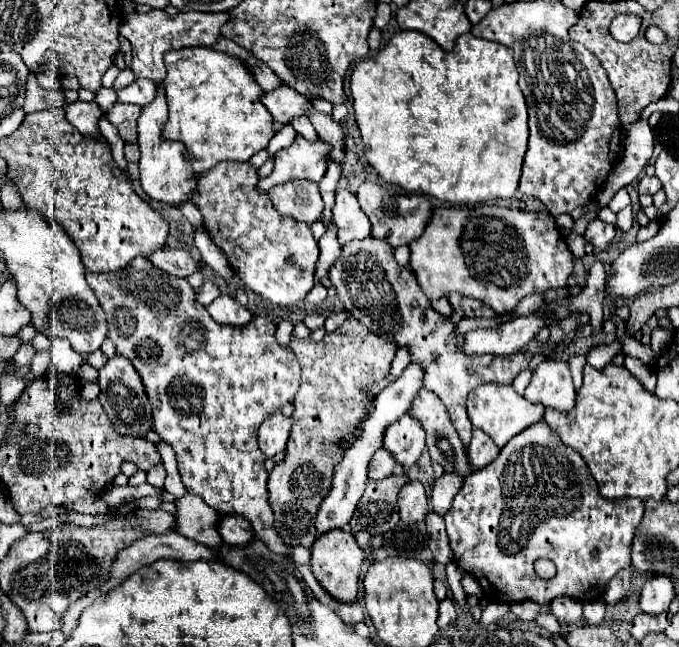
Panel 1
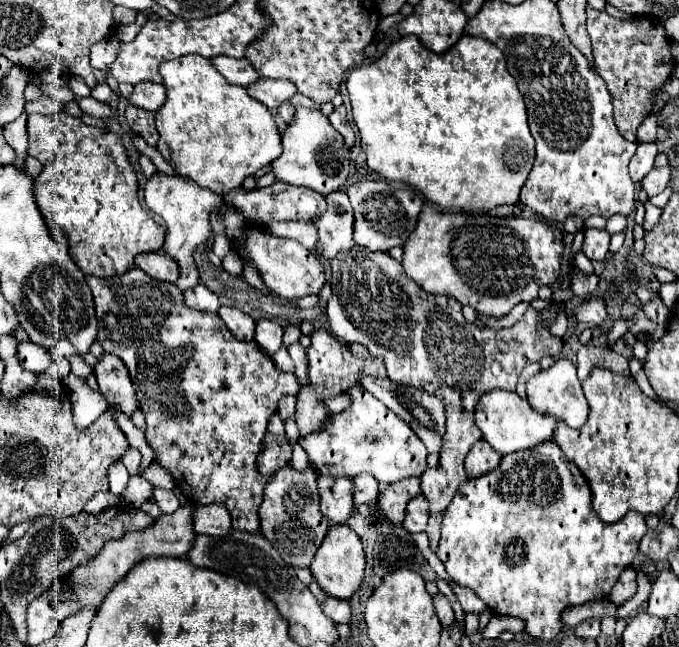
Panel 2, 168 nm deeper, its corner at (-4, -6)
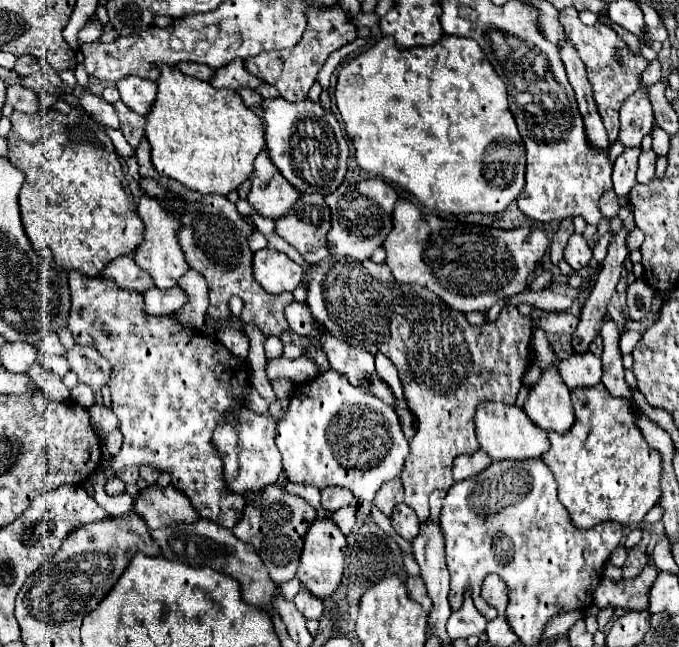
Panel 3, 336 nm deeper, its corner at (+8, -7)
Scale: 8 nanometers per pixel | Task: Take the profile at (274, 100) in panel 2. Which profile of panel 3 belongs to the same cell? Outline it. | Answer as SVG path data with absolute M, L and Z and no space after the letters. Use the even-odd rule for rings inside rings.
M232 60L232 64L226 64L224 68L218 68L214 72L214 76L210 78L210 84L214 88L230 88L230 90L238 90L238 88L256 88L262 84L260 78L252 76L246 66L244 60Z

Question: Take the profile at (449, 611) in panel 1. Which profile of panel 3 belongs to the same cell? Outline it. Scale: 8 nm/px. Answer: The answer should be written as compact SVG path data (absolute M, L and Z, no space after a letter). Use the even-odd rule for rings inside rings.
M408 576L406 588L408 588L408 596L410 596L412 600L416 600L418 604L422 604L422 608L424 608L426 612L432 610L432 600L428 598L426 584L424 584L422 576Z

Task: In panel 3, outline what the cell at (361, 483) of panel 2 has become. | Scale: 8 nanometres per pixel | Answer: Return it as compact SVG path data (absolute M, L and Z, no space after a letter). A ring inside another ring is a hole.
M324 488L322 492L322 498L320 498L320 506L326 510L326 512L332 512L332 510L338 510L342 506L348 506L352 502L352 494L350 492L344 492L344 488Z

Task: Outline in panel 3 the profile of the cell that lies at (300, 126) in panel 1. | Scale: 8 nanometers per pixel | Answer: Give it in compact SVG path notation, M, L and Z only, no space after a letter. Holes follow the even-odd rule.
M240 88L240 90L238 90L238 94L240 94L240 98L244 100L244 104L246 104L248 108L260 106L260 100L262 100L262 96L260 96L258 92L254 92L254 90L248 90L248 88Z

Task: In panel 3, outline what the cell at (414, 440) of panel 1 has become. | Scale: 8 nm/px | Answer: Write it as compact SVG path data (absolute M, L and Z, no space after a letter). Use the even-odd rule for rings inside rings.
M326 370L316 376L316 380L294 388L288 414L278 420L276 446L292 484L346 488L356 500L366 502L374 500L382 482L400 474L410 454L408 440L392 406L352 386L348 378L336 370Z

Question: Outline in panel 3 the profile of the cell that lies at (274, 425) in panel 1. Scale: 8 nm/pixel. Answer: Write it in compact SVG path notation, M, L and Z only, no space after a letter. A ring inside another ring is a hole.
M242 406L236 408L236 412L226 418L218 428L212 432L212 444L214 450L220 452L222 464L224 464L224 482L228 484L228 490L234 494L246 494L252 490L266 488L268 484L276 484L282 474L282 460L280 452L274 444L274 430L276 420L272 416L256 414L250 408Z

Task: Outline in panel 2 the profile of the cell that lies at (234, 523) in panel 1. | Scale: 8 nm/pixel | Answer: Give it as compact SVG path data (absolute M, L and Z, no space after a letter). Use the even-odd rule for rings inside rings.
M222 503L196 505L194 531L202 535L212 535L212 537L224 537L232 531L232 517Z

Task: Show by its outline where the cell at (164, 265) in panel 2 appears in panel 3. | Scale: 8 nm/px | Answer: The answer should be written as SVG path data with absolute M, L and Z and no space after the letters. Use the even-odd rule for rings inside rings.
M120 256L120 258L112 260L102 270L100 276L112 280L120 288L128 288L128 290L136 290L136 292L144 292L144 288L154 286L152 278L146 272L140 272L140 268L136 268L136 262L132 260L132 256Z

